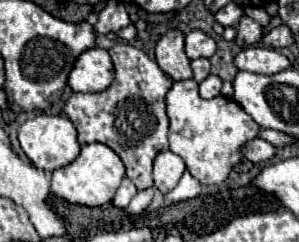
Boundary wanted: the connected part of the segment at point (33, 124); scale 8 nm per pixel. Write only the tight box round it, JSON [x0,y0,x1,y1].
[19,113,81,171]

